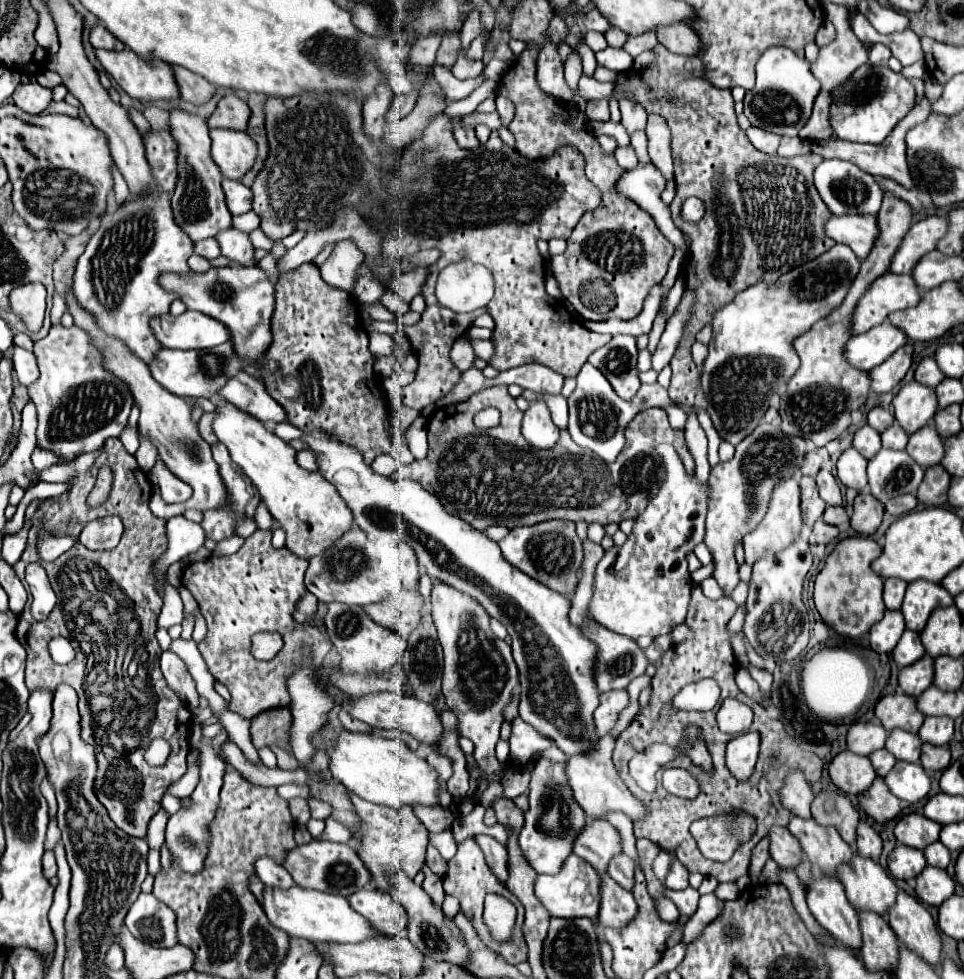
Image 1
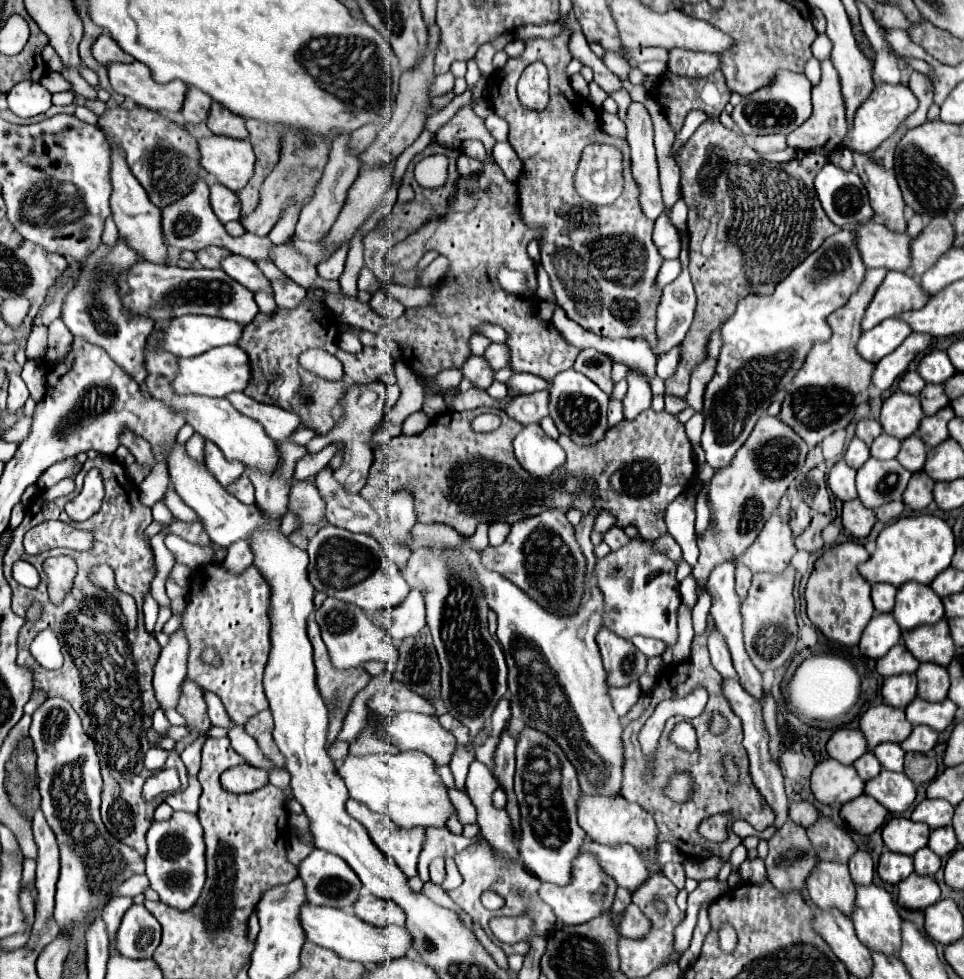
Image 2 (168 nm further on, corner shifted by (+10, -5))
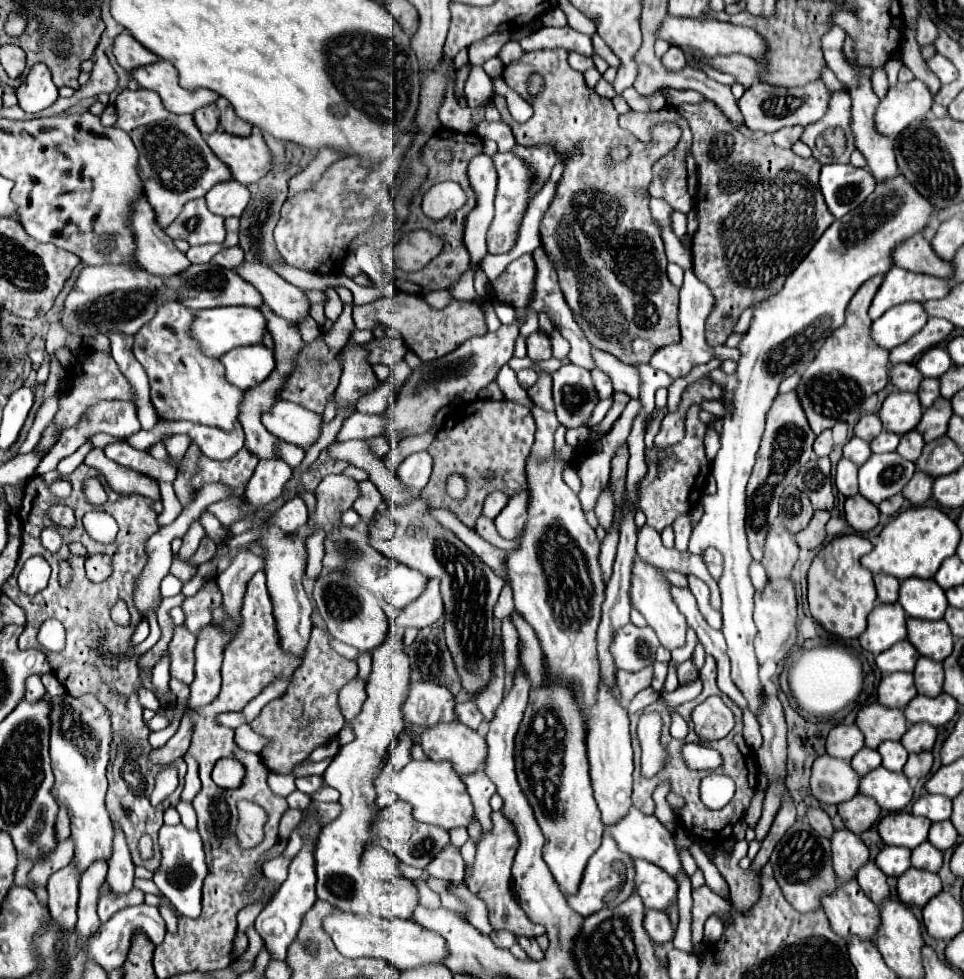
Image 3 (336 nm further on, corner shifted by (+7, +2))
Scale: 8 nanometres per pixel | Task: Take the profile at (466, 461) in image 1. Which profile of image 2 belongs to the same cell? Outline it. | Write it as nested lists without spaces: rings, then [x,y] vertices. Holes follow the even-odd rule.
[[[480,410],[444,412],[436,416],[434,422],[422,434],[416,436],[402,434],[392,438],[388,446],[386,444],[378,446],[380,454],[376,456],[374,470],[382,472],[386,480],[386,488],[390,492],[400,492],[402,488],[408,488],[408,492],[412,492],[418,522],[446,524],[462,536],[472,536],[476,532],[476,526],[482,522],[492,524],[502,520],[506,524],[514,524],[518,520],[538,516],[540,512],[552,508],[560,512],[578,508],[582,516],[588,516],[592,510],[596,512],[606,510],[614,516],[614,526],[624,528],[632,524],[638,528],[642,538],[654,540],[666,534],[666,526],[662,520],[656,520],[656,514],[664,510],[678,494],[686,492],[686,478],[690,478],[696,470],[690,456],[690,440],[686,438],[684,426],[676,420],[676,416],[668,414],[666,410],[662,412],[646,410],[638,414],[638,418],[634,420],[622,420],[618,426],[612,426],[600,448],[594,450],[584,450],[562,434],[560,446],[566,450],[566,462],[556,472],[552,472],[552,476],[546,478],[536,478],[528,470],[524,470],[512,452],[512,440],[520,432],[522,424],[518,424],[506,412],[500,410],[500,418],[502,418],[500,428],[486,434],[476,434],[472,432],[470,422],[478,414]]]

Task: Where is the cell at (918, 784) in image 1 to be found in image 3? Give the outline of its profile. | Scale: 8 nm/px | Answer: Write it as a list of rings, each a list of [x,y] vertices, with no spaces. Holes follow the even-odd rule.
[[[885,767],[873,769],[861,777],[859,793],[873,797],[885,811],[903,811],[913,797],[913,789],[907,777],[903,773],[887,771]]]

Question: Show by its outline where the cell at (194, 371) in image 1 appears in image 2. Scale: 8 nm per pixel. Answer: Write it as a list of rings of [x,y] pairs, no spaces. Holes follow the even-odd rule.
[[[238,346],[212,348],[196,358],[178,358],[178,372],[172,380],[172,390],[180,396],[204,394],[204,396],[226,396],[236,390],[244,390],[250,382],[248,356]]]

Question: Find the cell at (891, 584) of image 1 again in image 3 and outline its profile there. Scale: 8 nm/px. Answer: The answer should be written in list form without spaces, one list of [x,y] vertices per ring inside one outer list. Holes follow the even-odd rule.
[[[875,575],[875,587],[877,587],[877,597],[881,603],[895,603],[899,599],[899,581],[891,575]]]

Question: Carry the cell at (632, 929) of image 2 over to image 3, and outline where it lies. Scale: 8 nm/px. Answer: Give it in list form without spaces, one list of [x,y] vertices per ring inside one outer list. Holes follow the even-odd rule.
[[[649,909],[647,915],[645,915],[645,929],[649,933],[649,937],[659,943],[659,945],[667,945],[673,941],[675,937],[675,931],[673,931],[673,925],[667,917],[667,913],[661,913],[661,911],[653,911]]]

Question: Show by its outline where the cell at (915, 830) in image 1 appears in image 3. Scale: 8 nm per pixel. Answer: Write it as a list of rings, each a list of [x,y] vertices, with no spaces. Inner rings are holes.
[[[907,811],[885,815],[877,829],[885,845],[899,845],[907,849],[915,849],[923,841],[927,841],[931,821],[927,817],[915,817]]]

